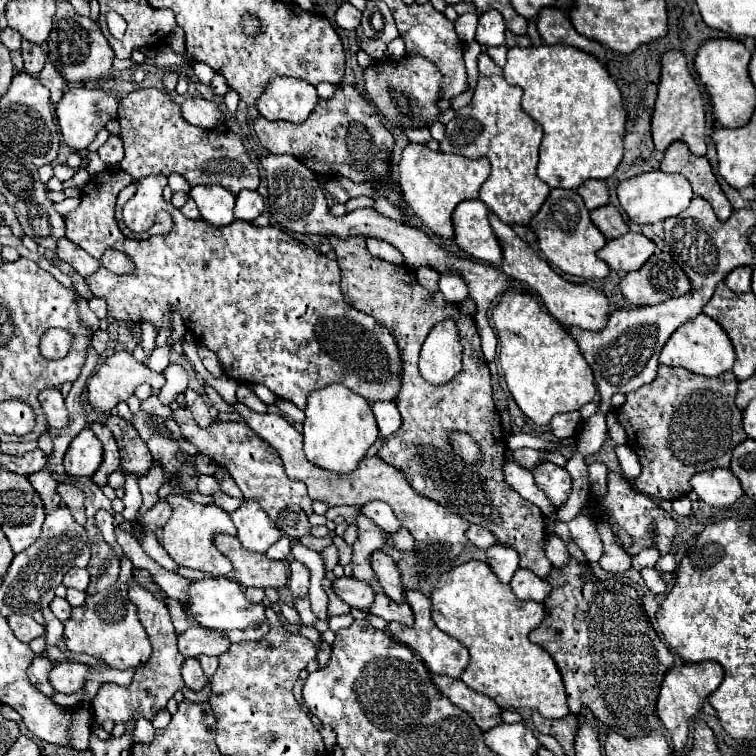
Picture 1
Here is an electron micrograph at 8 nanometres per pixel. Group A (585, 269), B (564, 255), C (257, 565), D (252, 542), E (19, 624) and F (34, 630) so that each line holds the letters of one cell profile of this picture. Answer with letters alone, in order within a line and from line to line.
A B
C
D
E F

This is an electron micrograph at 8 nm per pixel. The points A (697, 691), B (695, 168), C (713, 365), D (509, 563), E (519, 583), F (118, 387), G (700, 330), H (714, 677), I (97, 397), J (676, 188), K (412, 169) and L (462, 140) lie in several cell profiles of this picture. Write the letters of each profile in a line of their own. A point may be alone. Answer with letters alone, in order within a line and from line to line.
A H
B
C G
D
E
F I
J
K
L

